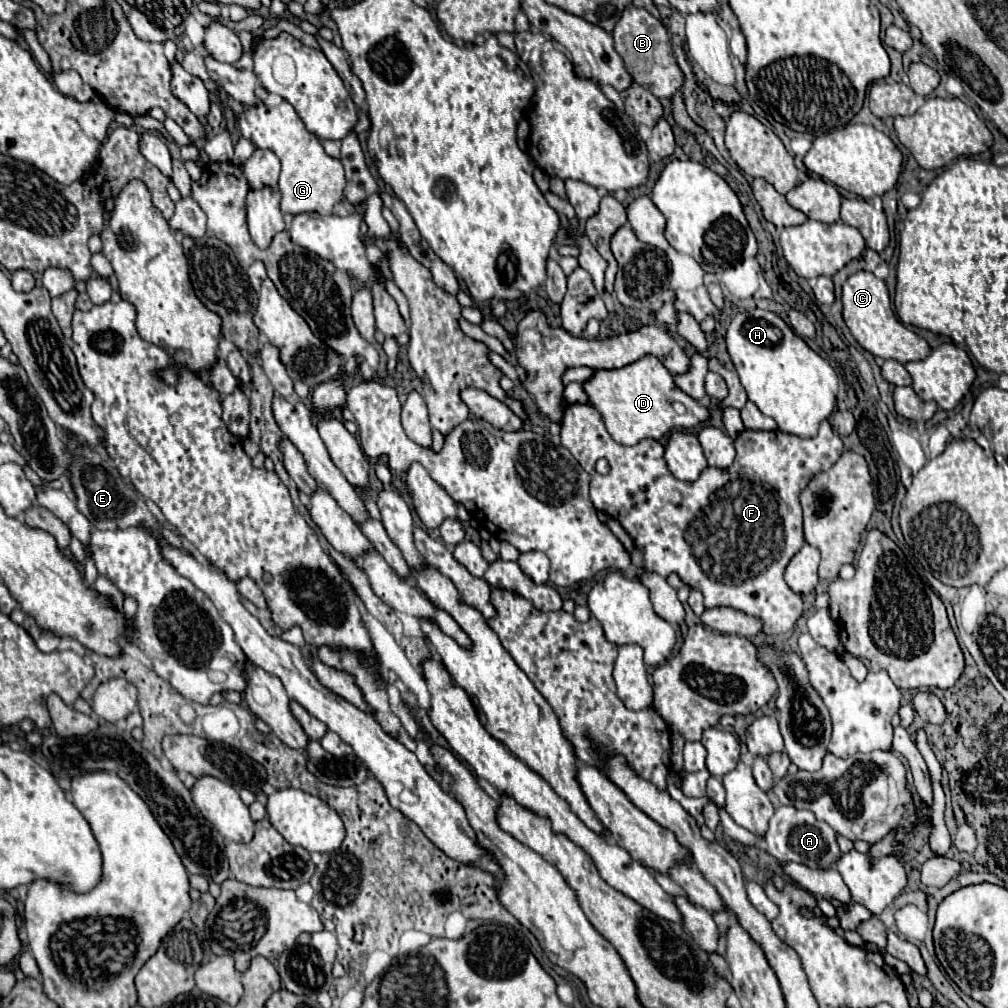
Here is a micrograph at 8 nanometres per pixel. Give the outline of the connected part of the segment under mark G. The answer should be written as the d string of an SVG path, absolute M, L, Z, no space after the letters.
M284 100L276 108L268 108L264 104L248 106L238 118L238 128L242 136L250 140L256 148L272 150L280 158L282 172L278 188L282 194L284 214L330 214L332 206L342 200L342 192L346 186L342 162L324 152L320 140L304 128L300 116L294 112L294 106L290 102Z

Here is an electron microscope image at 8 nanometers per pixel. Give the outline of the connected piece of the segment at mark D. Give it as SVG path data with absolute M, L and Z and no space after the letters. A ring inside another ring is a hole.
M644 356L642 360L618 370L596 370L584 384L584 390L590 396L590 404L602 414L610 436L618 444L638 444L644 438L660 440L672 432L694 428L710 418L708 408L686 396L676 386L674 376L656 356ZM672 402L682 402L686 406L686 414L678 414L672 408Z

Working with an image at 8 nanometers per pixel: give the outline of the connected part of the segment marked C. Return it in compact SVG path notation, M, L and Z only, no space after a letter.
M860 270L848 276L848 280L842 286L842 314L856 342L874 356L880 356L884 360L892 358L898 362L910 362L910 360L922 360L930 354L928 342L898 322L898 318L892 312L892 304L884 280L878 280L872 272Z

